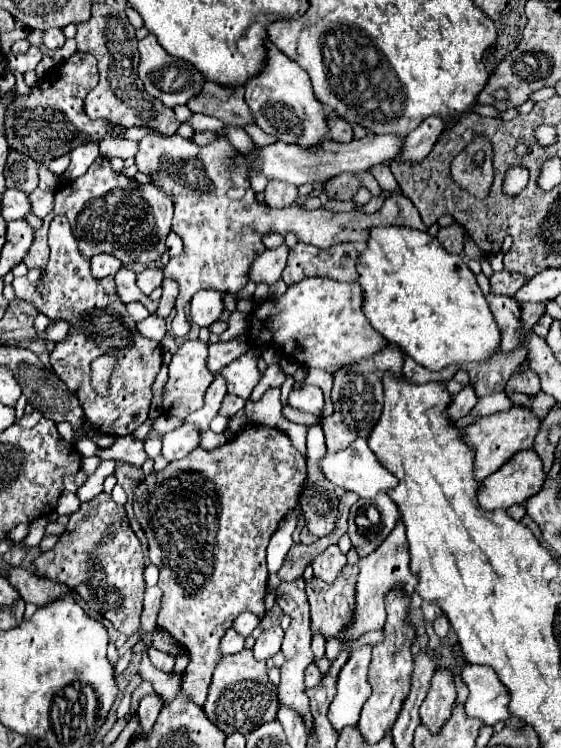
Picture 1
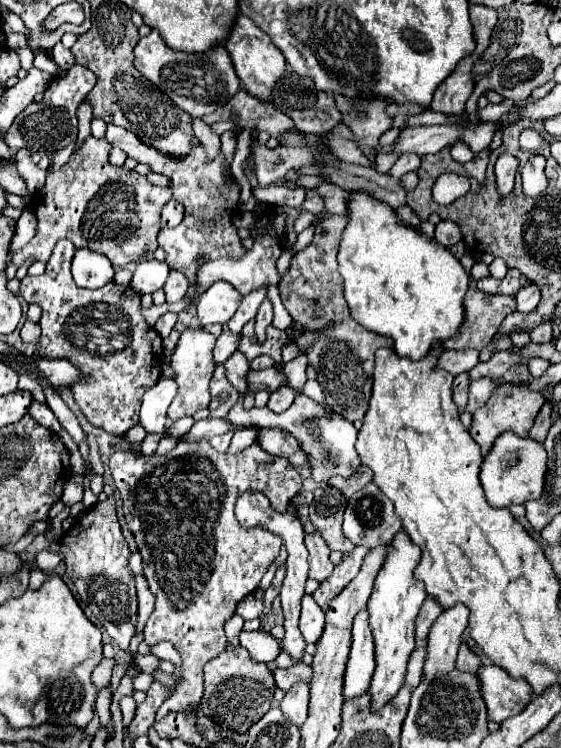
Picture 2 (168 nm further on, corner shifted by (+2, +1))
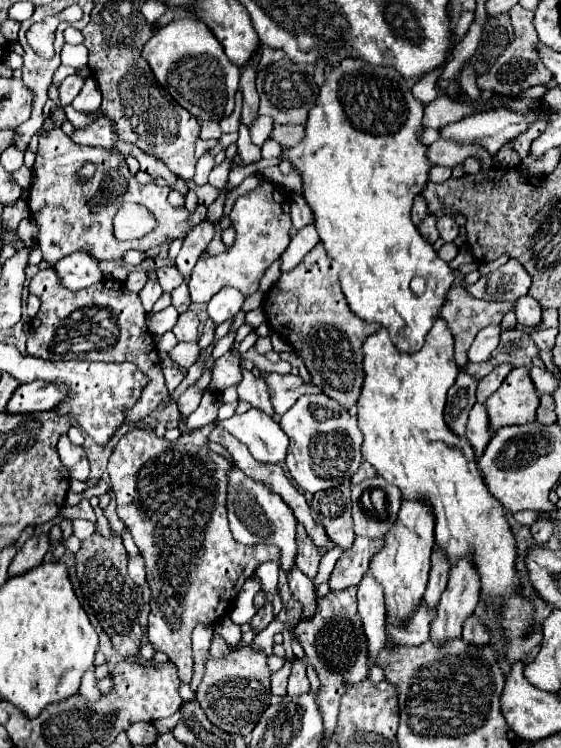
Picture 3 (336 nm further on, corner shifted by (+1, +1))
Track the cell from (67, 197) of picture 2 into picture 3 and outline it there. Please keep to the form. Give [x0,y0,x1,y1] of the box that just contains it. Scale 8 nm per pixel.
[28,129,206,265]

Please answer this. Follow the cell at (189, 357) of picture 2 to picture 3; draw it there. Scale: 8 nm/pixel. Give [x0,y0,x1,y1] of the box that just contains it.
[172,311,198,341]

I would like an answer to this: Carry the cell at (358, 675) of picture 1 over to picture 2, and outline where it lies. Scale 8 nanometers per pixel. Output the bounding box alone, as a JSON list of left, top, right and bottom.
[343,611,375,699]

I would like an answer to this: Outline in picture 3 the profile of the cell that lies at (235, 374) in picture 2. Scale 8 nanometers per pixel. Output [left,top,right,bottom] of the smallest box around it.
[238,371,274,415]

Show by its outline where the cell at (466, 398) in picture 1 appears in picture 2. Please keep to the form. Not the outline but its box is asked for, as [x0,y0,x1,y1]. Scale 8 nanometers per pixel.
[465,377,493,413]

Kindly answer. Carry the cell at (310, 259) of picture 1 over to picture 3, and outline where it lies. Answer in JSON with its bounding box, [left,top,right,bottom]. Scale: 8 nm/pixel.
[262,253,380,409]

